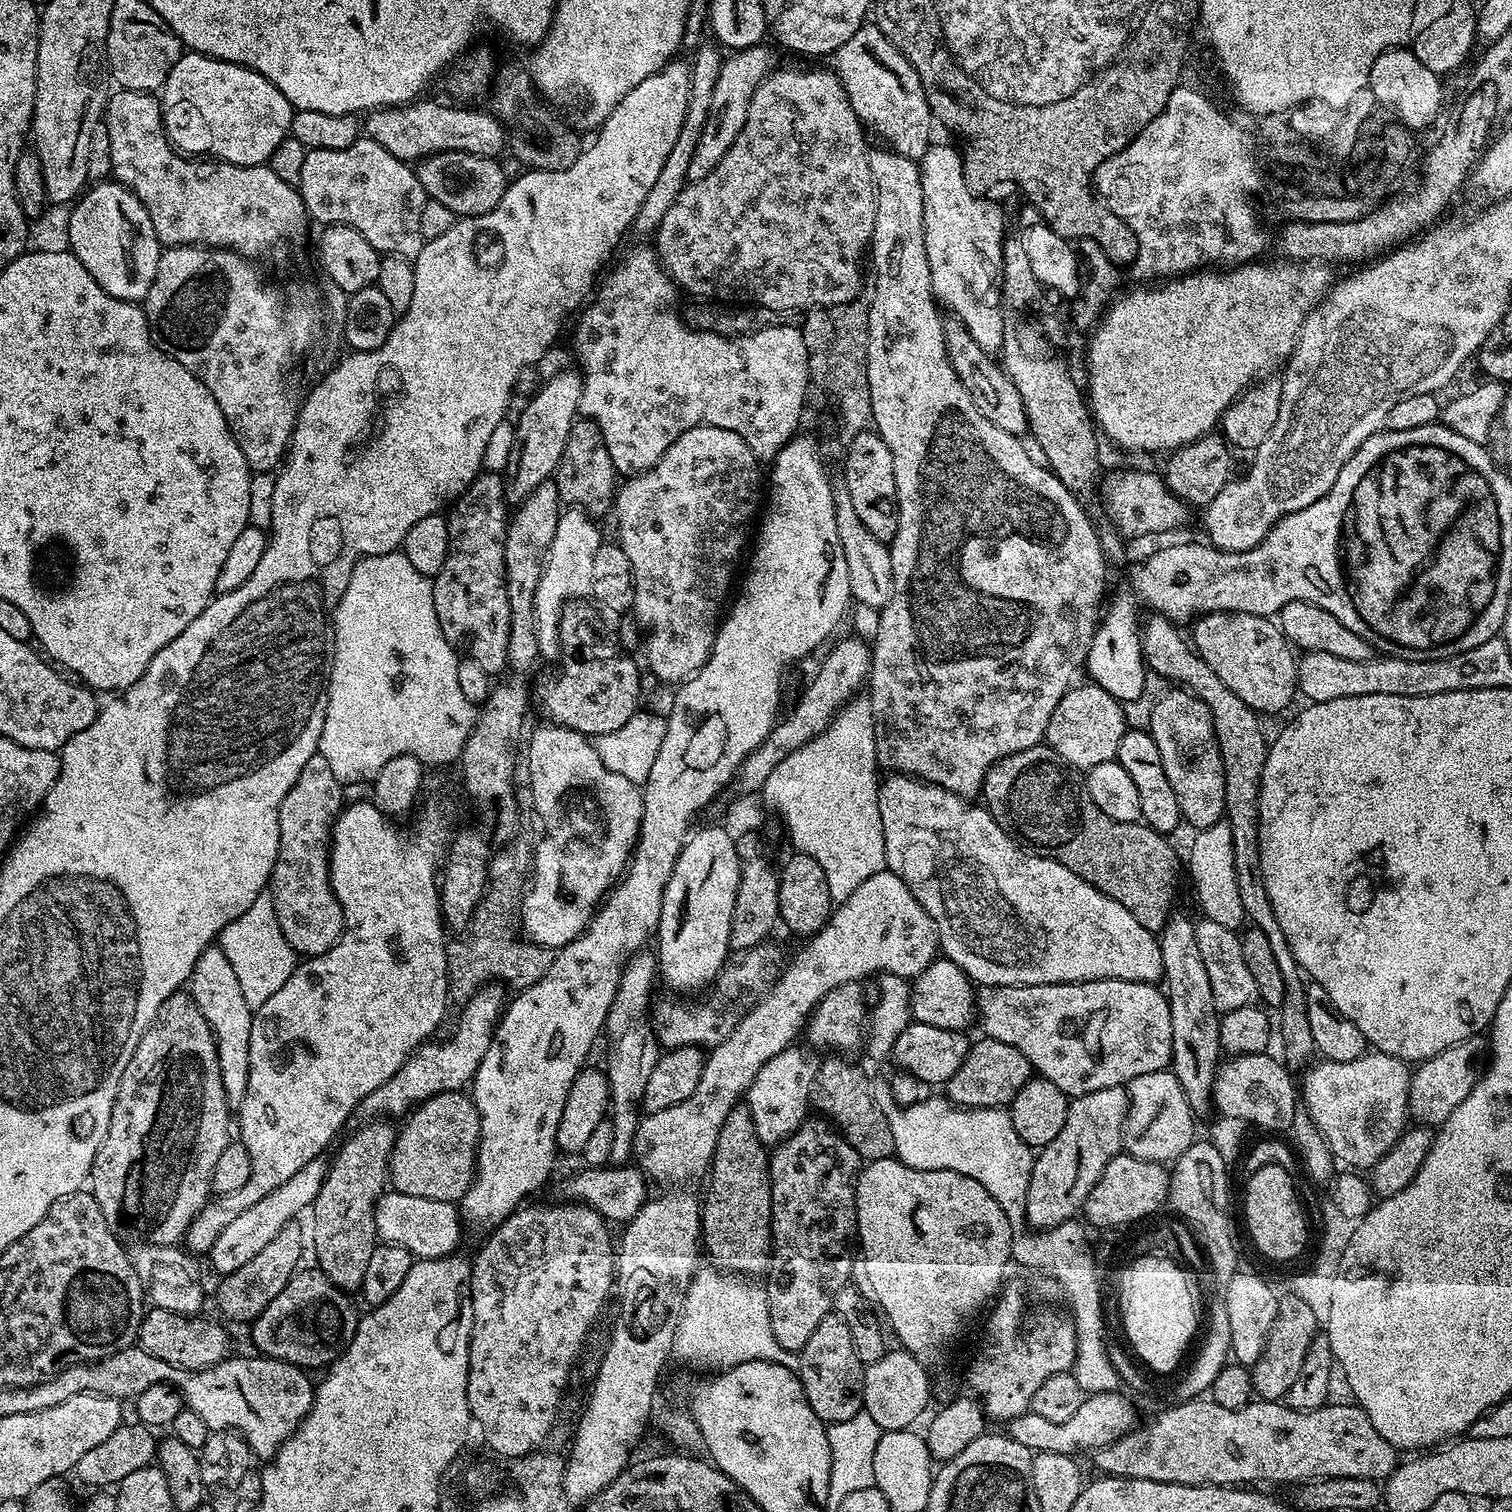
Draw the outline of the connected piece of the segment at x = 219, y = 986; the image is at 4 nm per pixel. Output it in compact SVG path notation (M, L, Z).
M218 946L202 950L198 962L194 962L192 979L186 988L216 1039L222 1086L226 1090L229 1109L239 1109L242 1098L246 1098L246 1082L250 1078L250 1026L254 1010L246 1006L246 998L242 998L242 985L230 966L230 960Z

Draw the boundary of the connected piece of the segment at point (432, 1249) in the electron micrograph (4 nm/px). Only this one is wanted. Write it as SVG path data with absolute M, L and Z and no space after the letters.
M385 1190L376 1199L374 1210L377 1241L402 1246L421 1260L441 1260L451 1257L460 1244L462 1217L456 1204L434 1202L430 1198L414 1198L395 1190Z

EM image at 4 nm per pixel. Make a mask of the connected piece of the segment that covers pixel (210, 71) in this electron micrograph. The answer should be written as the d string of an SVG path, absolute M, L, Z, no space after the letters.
M185 51L162 89L164 130L181 153L207 154L226 164L267 165L270 154L292 130L293 106L262 74L216 60L200 52Z

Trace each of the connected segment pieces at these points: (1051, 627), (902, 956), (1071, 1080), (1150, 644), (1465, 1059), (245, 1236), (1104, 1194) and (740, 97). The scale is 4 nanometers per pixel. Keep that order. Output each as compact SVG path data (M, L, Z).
M879 146L873 147L868 154L870 162L870 174L876 187L876 213L874 214L874 230L872 231L872 243L870 245L870 256L872 252L872 300L867 301L868 306L868 385L870 386L870 406L872 407L872 423L875 431L880 433L880 437L890 446L890 454L894 454L894 482L896 483L896 501L900 507L898 514L898 530L890 542L888 549L890 556L890 566L892 567L892 593L884 607L880 608L880 621L878 622L878 634L870 644L870 667L866 681L866 692L872 701L872 713L874 714L874 734L876 735L876 762L881 769L887 770L892 774L903 774L905 776L914 776L917 780L925 780L928 784L937 784L939 788L945 788L955 796L971 798L981 795L984 779L992 767L1002 758L1010 754L1018 754L1030 746L1041 743L1045 739L1050 714L1058 706L1058 702L1073 683L1072 675L1085 663L1088 657L1088 647L1092 641L1092 636L1096 632L1096 625L1102 616L1102 604L1100 608L1100 599L1104 596L1104 560L1106 553L1102 543L1101 533L1096 533L1096 528L1092 525L1090 517L1084 513L1084 508L1078 501L1072 497L1072 492L1067 483L1059 480L1056 473L1049 470L1039 459L1031 460L1024 453L1024 440L1018 436L1006 434L1006 430L998 430L990 418L986 418L974 406L970 394L962 386L958 374L954 374L954 366L950 366L948 361L948 348L944 344L944 325L945 321L940 320L936 313L938 309L937 301L932 294L932 284L930 280L930 264L926 262L926 244L924 242L924 207L922 206L922 178L920 177L920 165L917 161L906 158L902 154L892 151L891 147Z
M887 870L866 878L866 882L862 882L862 886L858 886L858 890L850 894L850 898L839 901L832 915L829 916L826 926L822 926L822 930L805 944L808 945L788 965L787 963L783 965L775 984L771 985L768 992L748 1009L735 1030L721 1044L717 1044L707 1053L702 1078L694 1094L686 1098L686 1102L678 1102L670 1106L670 1110L649 1112L641 1119L636 1131L636 1141L632 1144L632 1151L635 1163L642 1169L645 1177L653 1181L661 1180L664 1184L676 1184L679 1180L692 1180L703 1172L704 1176L709 1171L718 1142L718 1134L722 1130L726 1116L736 1104L741 1103L748 1087L754 1082L758 1070L770 1058L774 1058L774 1054L793 1047L795 1040L792 1039L799 1032L801 1035L805 1031L822 997L844 984L863 981L863 976L872 978L882 972L915 978L922 975L938 956L936 927L932 925L932 920L926 914L926 910L922 910L914 894L910 894L906 882L902 882L902 878Z
M1085 980L1083 984L980 986L974 992L974 1012L979 1020L981 1016L987 1039L1022 1050L1033 1069L1070 1098L1103 1088L1119 1088L1142 1074L1163 1072L1172 1063L1170 1006L1167 995L1156 984Z
M1152 618L1148 625L1143 625L1140 634L1140 651L1144 654L1144 663L1160 676L1172 680L1173 685L1186 686L1210 710L1216 741L1220 747L1220 757L1224 767L1224 815L1223 819L1230 826L1230 840L1234 842L1234 874L1238 878L1238 895L1242 898L1245 917L1266 938L1270 938L1270 947L1274 959L1278 962L1278 970L1282 970L1282 982L1285 983L1286 994L1280 1003L1278 1015L1278 1036L1284 1039L1284 1056L1282 1060L1289 1069L1304 1070L1317 1055L1314 1046L1314 1034L1310 1034L1310 1018L1306 1018L1306 980L1300 970L1300 964L1290 950L1290 942L1286 942L1286 934L1282 934L1282 926L1278 926L1278 918L1274 918L1274 906L1270 906L1270 894L1266 894L1266 886L1260 873L1260 787L1264 763L1268 757L1269 741L1264 740L1264 732L1260 729L1261 717L1206 662L1196 655L1189 641L1180 637L1175 623L1163 618Z
M1480 1038L1463 1040L1442 1050L1442 1054L1434 1054L1429 1060L1421 1060L1415 1065L1408 1082L1408 1114L1417 1125L1444 1124L1446 1118L1450 1118L1450 1114L1454 1114L1454 1110L1466 1100L1466 1094L1474 1090L1486 1056L1486 1044L1482 1041Z
M317 1158L306 1162L306 1166L302 1166L302 1170L294 1174L294 1178L282 1182L278 1190L270 1190L270 1194L266 1194L262 1202L254 1202L250 1210L242 1210L242 1214L238 1214L238 1218L234 1218L234 1222L230 1222L230 1226L226 1226L222 1234L218 1234L218 1242L214 1242L210 1253L213 1270L220 1272L221 1277L226 1277L234 1270L238 1270L238 1266L246 1266L246 1262L250 1262L254 1254L262 1254L262 1250L270 1246L274 1237L297 1219L296 1215L299 1212L307 1213L318 1198L318 1190L324 1179L328 1177L330 1164L326 1161L327 1159Z
M1121 1154L1108 1163L1102 1178L1090 1190L1083 1208L1097 1224L1112 1224L1119 1220L1140 1222L1143 1216L1156 1212L1168 1198L1168 1178L1170 1172L1163 1164L1149 1160L1139 1160L1127 1154Z
M764 47L741 48L733 51L729 60L727 57L721 63L718 82L714 82L714 96L710 98L710 112L706 114L706 124L702 126L702 134L698 138L698 144L694 146L694 156L690 158L689 181L706 178L710 170L714 170L718 162L722 162L734 138L738 138L750 110L750 98L754 98L754 90L774 68L772 52Z

